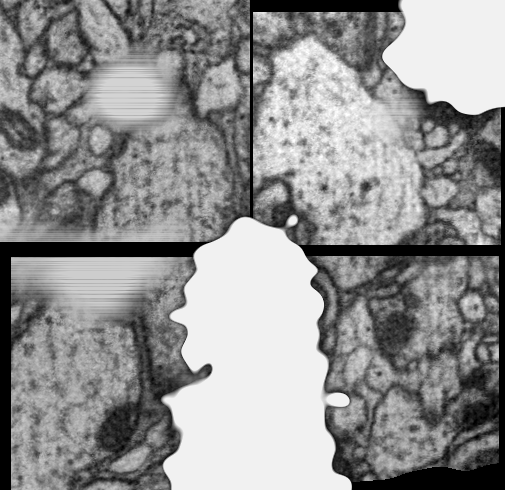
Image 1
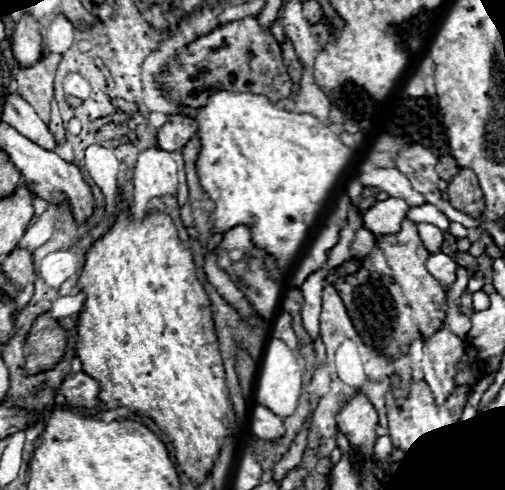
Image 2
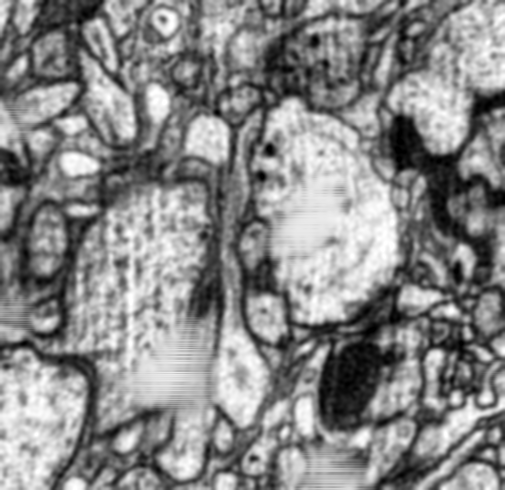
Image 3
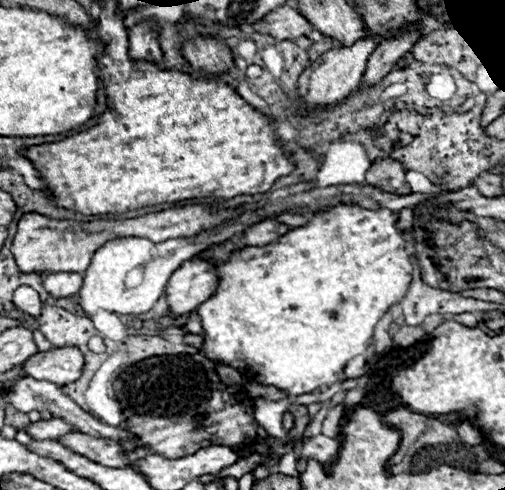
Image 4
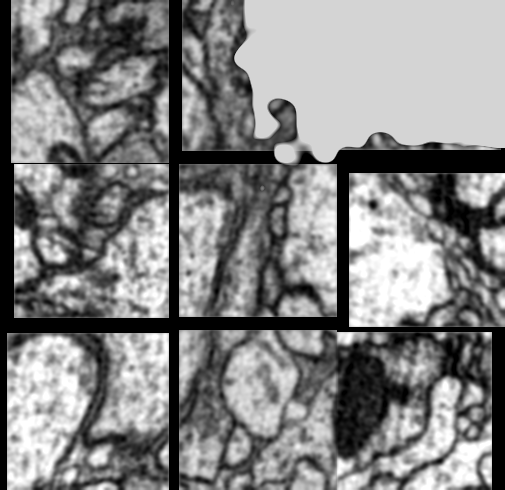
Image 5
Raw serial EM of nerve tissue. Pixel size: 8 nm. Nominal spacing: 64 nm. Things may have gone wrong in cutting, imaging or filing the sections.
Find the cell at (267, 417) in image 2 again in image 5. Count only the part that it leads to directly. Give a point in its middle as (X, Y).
(239, 447)

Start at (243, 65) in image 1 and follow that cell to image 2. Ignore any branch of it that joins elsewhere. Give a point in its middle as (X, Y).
(171, 137)

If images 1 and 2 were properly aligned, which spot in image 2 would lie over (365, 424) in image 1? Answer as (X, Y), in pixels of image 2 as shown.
(378, 413)

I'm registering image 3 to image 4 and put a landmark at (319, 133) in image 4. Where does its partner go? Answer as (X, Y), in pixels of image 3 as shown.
(174, 153)

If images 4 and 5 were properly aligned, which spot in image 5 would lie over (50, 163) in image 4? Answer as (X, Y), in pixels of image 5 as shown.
(121, 412)

